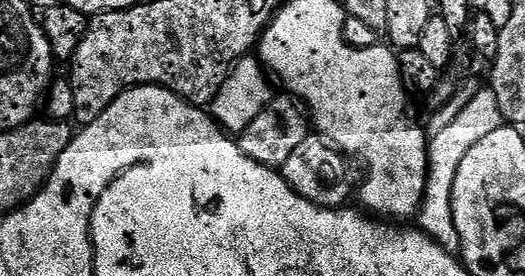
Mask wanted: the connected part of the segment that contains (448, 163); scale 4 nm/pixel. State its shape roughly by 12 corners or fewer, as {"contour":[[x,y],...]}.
{"contour":[[482,88],[427,143],[419,229],[461,251],[452,185],[469,149],[503,124]]}

